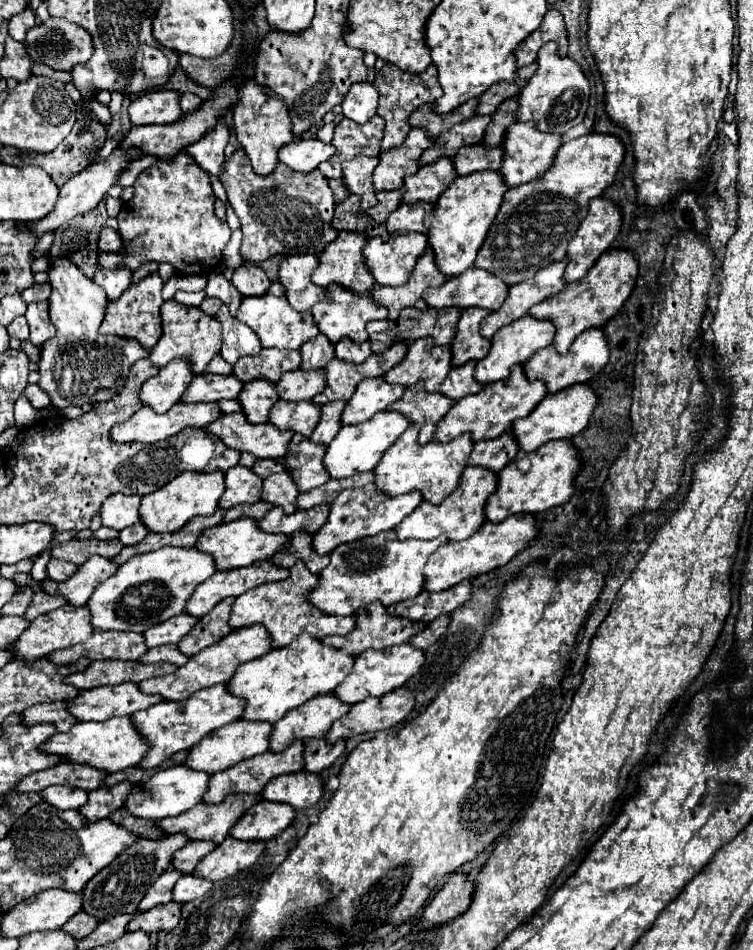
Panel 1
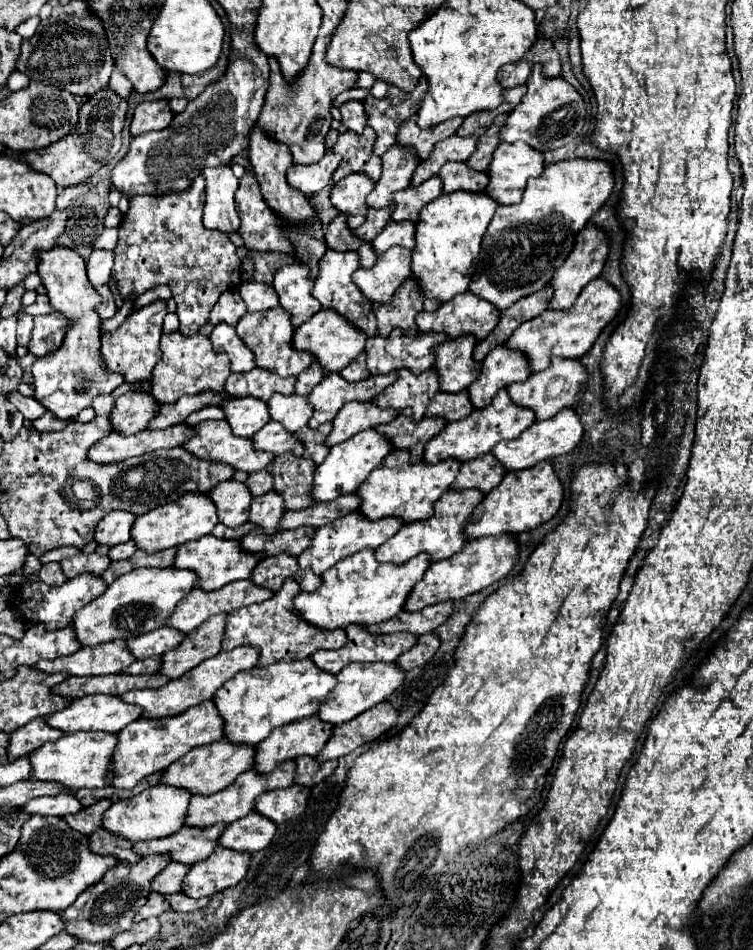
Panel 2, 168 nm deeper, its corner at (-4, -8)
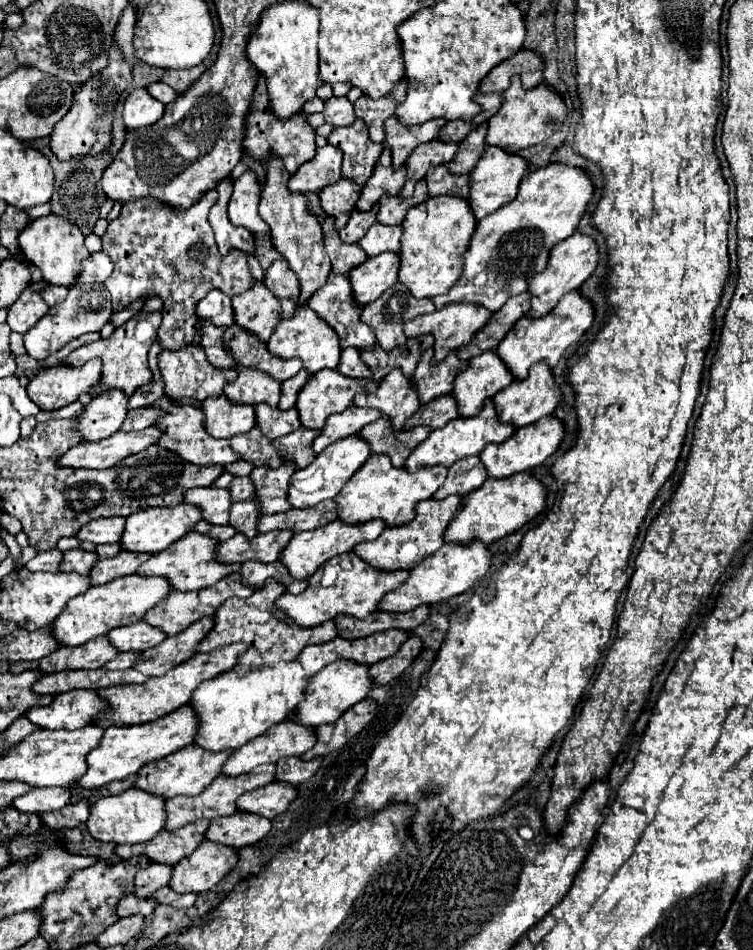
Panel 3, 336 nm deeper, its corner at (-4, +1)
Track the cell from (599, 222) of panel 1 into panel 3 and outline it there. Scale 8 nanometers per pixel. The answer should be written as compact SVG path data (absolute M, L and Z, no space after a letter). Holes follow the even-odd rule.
M574 233L572 237L568 237L568 241L560 241L552 249L548 267L542 273L538 273L536 277L532 277L532 281L528 281L528 291L532 293L532 309L528 311L528 315L530 317L548 315L566 293L570 293L572 289L578 289L594 273L598 259L600 259L598 257L598 245L588 235Z

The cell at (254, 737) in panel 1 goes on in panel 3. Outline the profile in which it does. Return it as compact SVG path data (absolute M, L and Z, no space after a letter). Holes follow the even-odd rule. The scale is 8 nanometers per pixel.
M192 743L180 751L164 757L164 759L160 759L160 761L144 765L138 773L136 787L156 793L156 795L164 795L168 799L176 797L176 795L200 795L200 791L204 791L222 773L222 767L230 755L232 755L232 751L208 753L208 749L200 749L200 745Z

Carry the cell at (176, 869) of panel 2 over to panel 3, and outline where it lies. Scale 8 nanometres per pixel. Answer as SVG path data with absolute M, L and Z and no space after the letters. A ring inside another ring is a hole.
M152 863L146 869L140 869L134 877L134 885L136 885L136 895L138 897L150 897L154 891L158 891L160 887L166 887L168 881L172 879L172 865L160 865L160 863Z

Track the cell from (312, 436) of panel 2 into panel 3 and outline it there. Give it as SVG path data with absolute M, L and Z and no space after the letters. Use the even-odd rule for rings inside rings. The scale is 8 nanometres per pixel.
M300 427L298 431L292 431L292 433L276 439L272 443L280 449L280 453L282 453L284 459L294 461L296 467L302 469L302 467L310 465L312 459L316 457L316 453L312 451L312 441L316 439L316 435L318 435L318 431Z

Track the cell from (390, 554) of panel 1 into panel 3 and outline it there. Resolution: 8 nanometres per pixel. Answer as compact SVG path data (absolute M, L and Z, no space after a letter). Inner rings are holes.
M354 551L346 553L344 557L332 557L312 575L308 577L308 587L300 595L284 593L276 605L282 609L288 617L294 619L300 627L316 627L340 613L352 615L352 617L366 617L372 611L378 611L378 605L382 597L388 591L394 591L408 579L410 571L398 569L396 573L384 573L380 569L372 569L364 559L356 557Z

